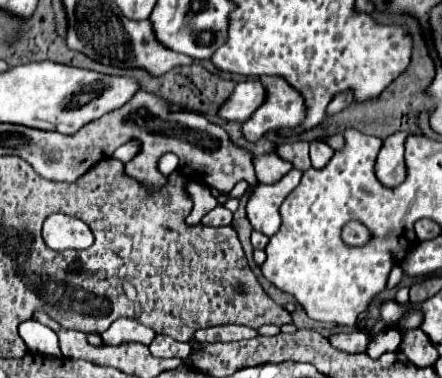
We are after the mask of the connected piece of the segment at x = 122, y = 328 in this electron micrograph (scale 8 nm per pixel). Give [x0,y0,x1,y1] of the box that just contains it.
[101,317,156,345]

